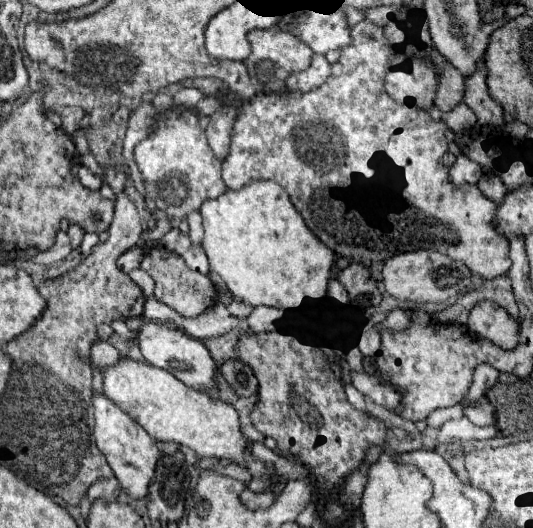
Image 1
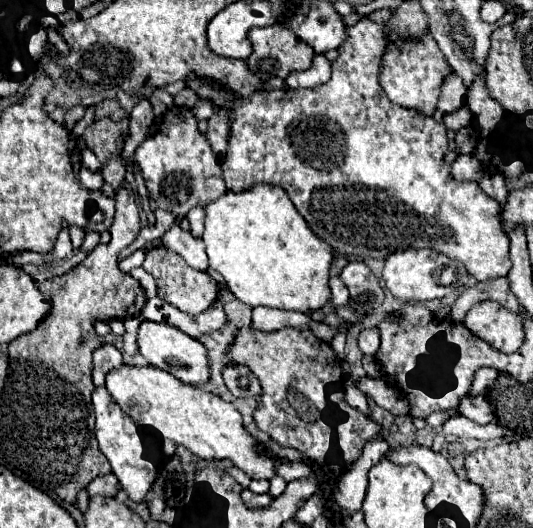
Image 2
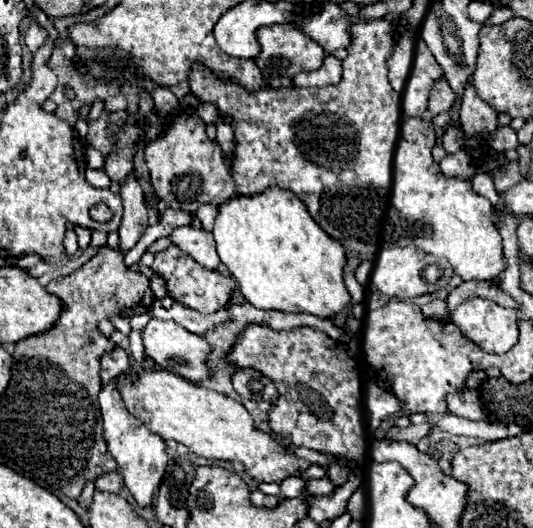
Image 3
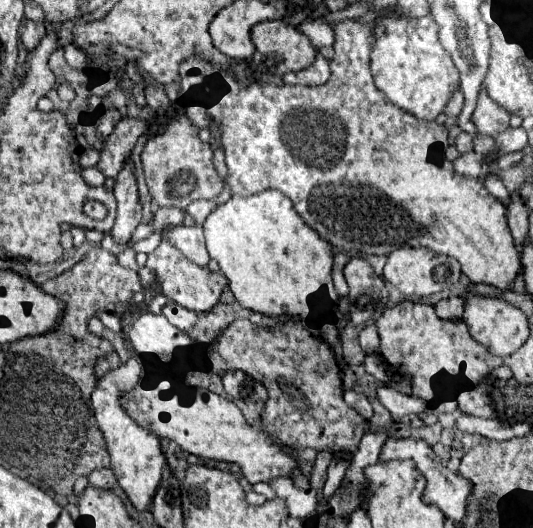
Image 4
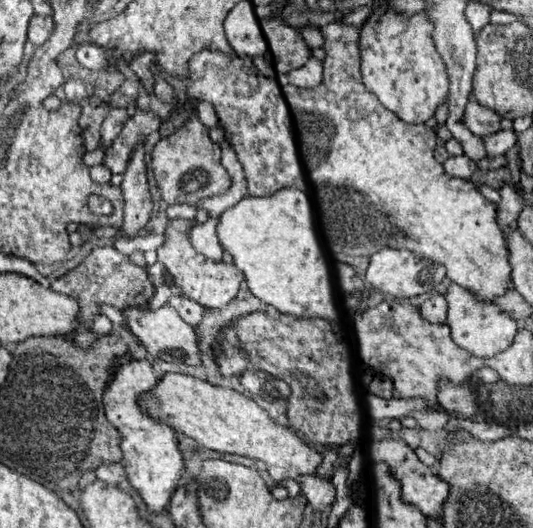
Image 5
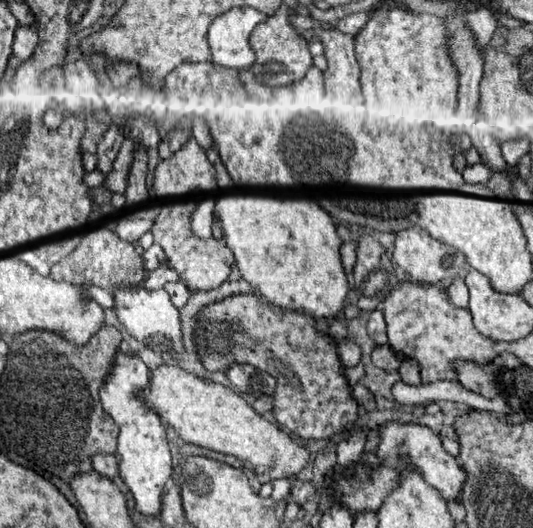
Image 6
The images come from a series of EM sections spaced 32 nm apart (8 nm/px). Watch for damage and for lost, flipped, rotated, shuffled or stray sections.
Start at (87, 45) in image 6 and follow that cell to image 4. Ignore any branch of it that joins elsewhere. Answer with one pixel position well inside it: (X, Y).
(166, 15)

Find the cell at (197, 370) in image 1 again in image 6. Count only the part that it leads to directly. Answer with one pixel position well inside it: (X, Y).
(148, 314)

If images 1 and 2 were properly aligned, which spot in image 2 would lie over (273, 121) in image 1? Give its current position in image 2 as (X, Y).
(273, 121)

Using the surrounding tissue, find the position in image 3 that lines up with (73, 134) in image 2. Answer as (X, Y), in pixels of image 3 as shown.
(77, 134)

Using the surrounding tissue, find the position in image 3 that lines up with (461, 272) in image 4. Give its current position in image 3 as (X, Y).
(450, 271)

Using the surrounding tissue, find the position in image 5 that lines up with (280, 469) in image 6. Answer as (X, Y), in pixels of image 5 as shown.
(296, 471)

